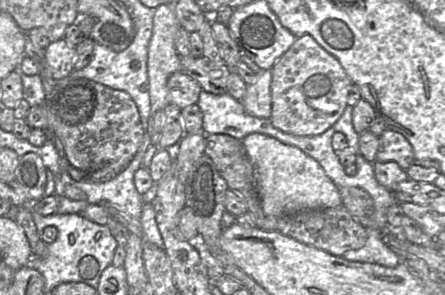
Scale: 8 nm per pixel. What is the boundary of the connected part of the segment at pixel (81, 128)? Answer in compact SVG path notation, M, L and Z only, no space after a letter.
M72 73L57 81L55 89L47 95L45 101L30 108L25 119L32 129L50 131L61 140L65 156L70 165L88 174L105 166L110 166L116 173L125 170L136 155L144 138L144 131L138 108L128 93L112 89L87 78L73 78Z

